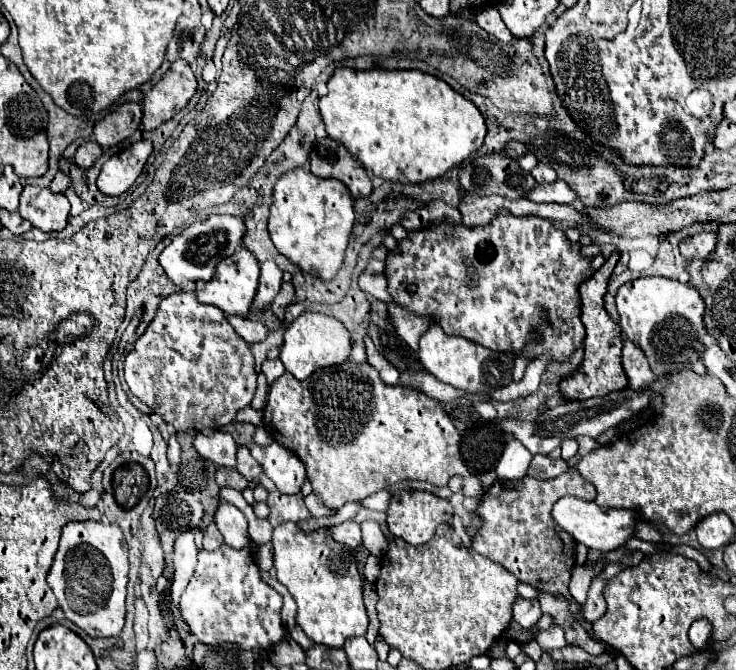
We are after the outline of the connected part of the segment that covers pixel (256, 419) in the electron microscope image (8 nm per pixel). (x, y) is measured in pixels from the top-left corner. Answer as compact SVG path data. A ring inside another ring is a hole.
M246 406L246 408L238 410L236 422L252 422L254 426L260 426L260 424L262 424L262 412L258 412L258 410Z

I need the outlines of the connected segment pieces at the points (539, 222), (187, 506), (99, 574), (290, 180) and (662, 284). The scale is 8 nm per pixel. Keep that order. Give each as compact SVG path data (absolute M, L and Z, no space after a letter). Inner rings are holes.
M500 212L500 216L496 220L492 220L486 226L478 226L478 228L466 228L466 226L456 226L452 228L448 224L448 220L444 220L440 226L432 226L428 230L420 230L420 232L410 232L406 240L402 240L398 244L398 250L386 258L386 270L384 270L386 278L388 278L388 292L394 296L394 302L400 306L406 306L410 312L416 314L430 314L434 318L434 322L438 322L446 334L452 336L464 336L468 340L474 340L490 350L516 350L522 352L524 344L528 340L534 340L534 356L544 354L546 350L552 354L554 360L566 360L572 350L576 350L582 340L584 340L584 326L580 322L580 298L578 298L578 286L580 282L584 282L586 278L592 276L590 272L590 258L582 258L580 256L580 244L570 244L570 240L566 238L566 234L558 228L554 228L554 224L546 218L538 218L538 216L528 216L528 218L518 218L512 216L508 212ZM408 284L414 284L414 290L406 290Z
M180 488L156 498L154 520L160 534L164 554L172 554L174 542L180 534L196 530L204 510L192 492Z
M68 522L62 528L60 546L48 572L48 586L52 588L60 608L64 610L64 616L70 622L86 630L92 638L116 636L124 626L126 584L128 584L128 544L122 536L120 526L110 522Z
M304 168L286 172L278 180L276 190L274 190L274 202L270 206L268 232L270 232L270 238L272 238L274 246L278 248L278 252L284 254L286 258L290 258L300 270L314 274L318 278L324 278L324 280L332 280L334 274L344 264L344 254L346 254L346 246L348 246L352 228L354 228L354 202L352 202L348 188L340 180L316 178L314 174L310 174Z
M662 276L636 278L620 286L616 306L622 332L626 332L628 340L640 346L648 358L664 364L684 364L702 352L702 338L706 334L702 320L704 302L696 288Z

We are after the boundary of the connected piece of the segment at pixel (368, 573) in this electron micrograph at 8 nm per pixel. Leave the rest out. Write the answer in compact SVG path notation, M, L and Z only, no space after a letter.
M368 556L366 568L364 568L364 576L366 576L366 580L370 580L372 584L378 580L378 576L380 576L380 558L378 558L378 556Z

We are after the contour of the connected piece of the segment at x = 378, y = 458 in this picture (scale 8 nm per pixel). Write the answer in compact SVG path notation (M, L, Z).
M348 360L328 366L306 380L296 380L284 372L270 384L268 402L264 406L264 428L274 442L292 450L308 466L308 482L326 508L338 510L350 500L364 500L398 480L424 480L446 486L452 476L462 474L464 494L480 496L478 478L470 478L470 470L460 454L460 434L444 412L442 404L420 390L406 386L388 386L380 380L370 364Z

